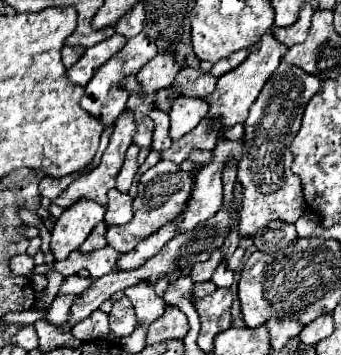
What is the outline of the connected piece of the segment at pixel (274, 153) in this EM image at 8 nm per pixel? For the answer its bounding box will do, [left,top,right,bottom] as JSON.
[237,63,321,237]

